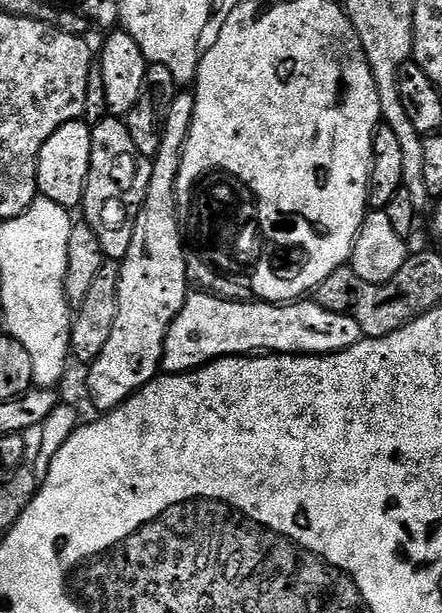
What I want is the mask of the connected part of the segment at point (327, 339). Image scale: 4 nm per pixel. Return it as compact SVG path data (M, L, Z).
M208 292L200 293L190 293L167 332L161 357L161 370L166 374L198 370L217 358L264 354L337 354L340 350L351 348L363 337L359 324L355 324L351 316L331 312L316 300L232 302L226 298L216 298Z

